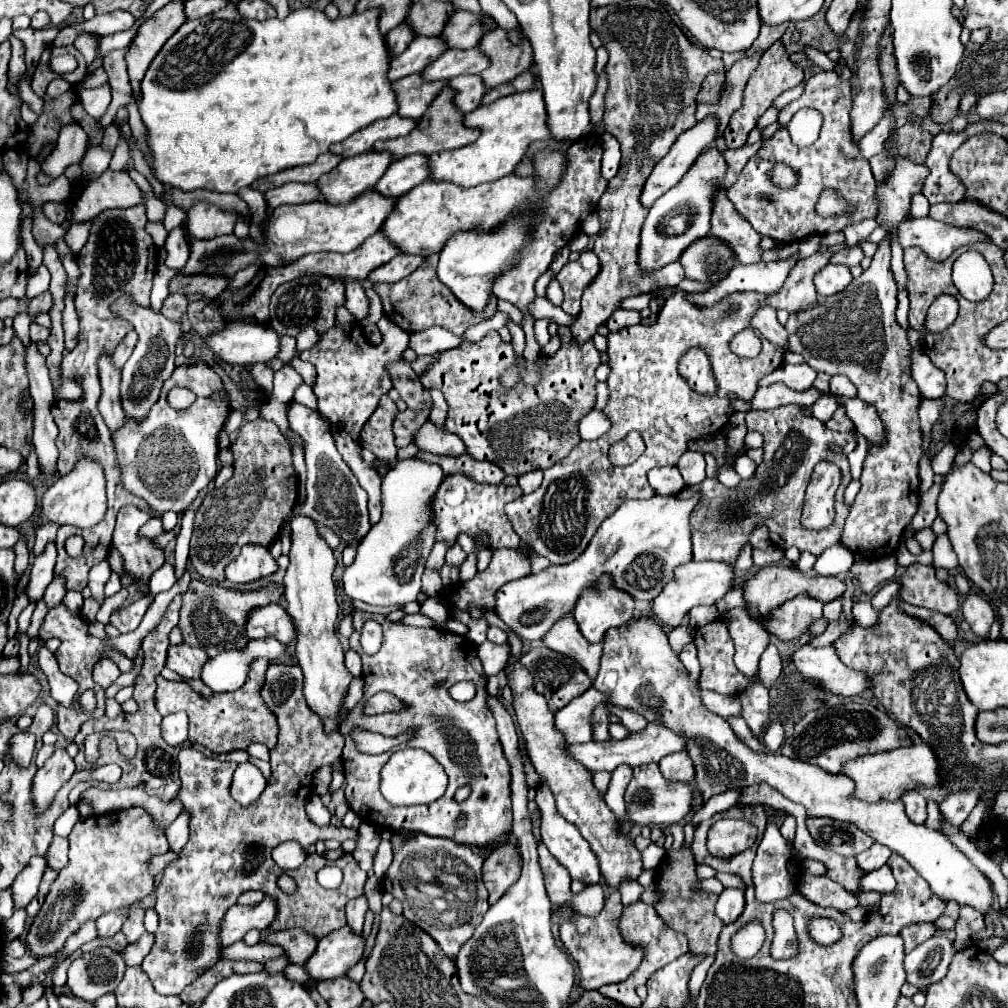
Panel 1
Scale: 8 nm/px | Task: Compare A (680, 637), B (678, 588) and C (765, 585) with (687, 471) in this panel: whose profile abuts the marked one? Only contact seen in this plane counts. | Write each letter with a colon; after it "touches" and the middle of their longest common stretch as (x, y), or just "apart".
A: apart
B: apart
C: apart

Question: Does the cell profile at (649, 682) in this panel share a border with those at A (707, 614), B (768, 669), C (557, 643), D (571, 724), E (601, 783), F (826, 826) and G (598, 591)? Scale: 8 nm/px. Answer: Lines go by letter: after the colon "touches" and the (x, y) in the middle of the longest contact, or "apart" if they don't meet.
A: apart
B: apart
C: touches (599, 661)
D: touches (602, 691)
E: apart
F: touches (848, 822)
G: touches (614, 627)

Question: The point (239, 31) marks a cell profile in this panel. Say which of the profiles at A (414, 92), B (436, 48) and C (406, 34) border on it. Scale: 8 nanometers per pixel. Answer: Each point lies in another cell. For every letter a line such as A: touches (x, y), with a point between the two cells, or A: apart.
A: touches (395, 96)
B: touches (389, 69)
C: touches (387, 46)

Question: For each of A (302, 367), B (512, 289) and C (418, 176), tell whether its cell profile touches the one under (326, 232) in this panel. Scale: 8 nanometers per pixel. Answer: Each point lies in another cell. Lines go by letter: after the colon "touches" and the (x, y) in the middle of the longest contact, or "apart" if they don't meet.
A: apart
B: touches (389, 215)
C: touches (384, 195)

